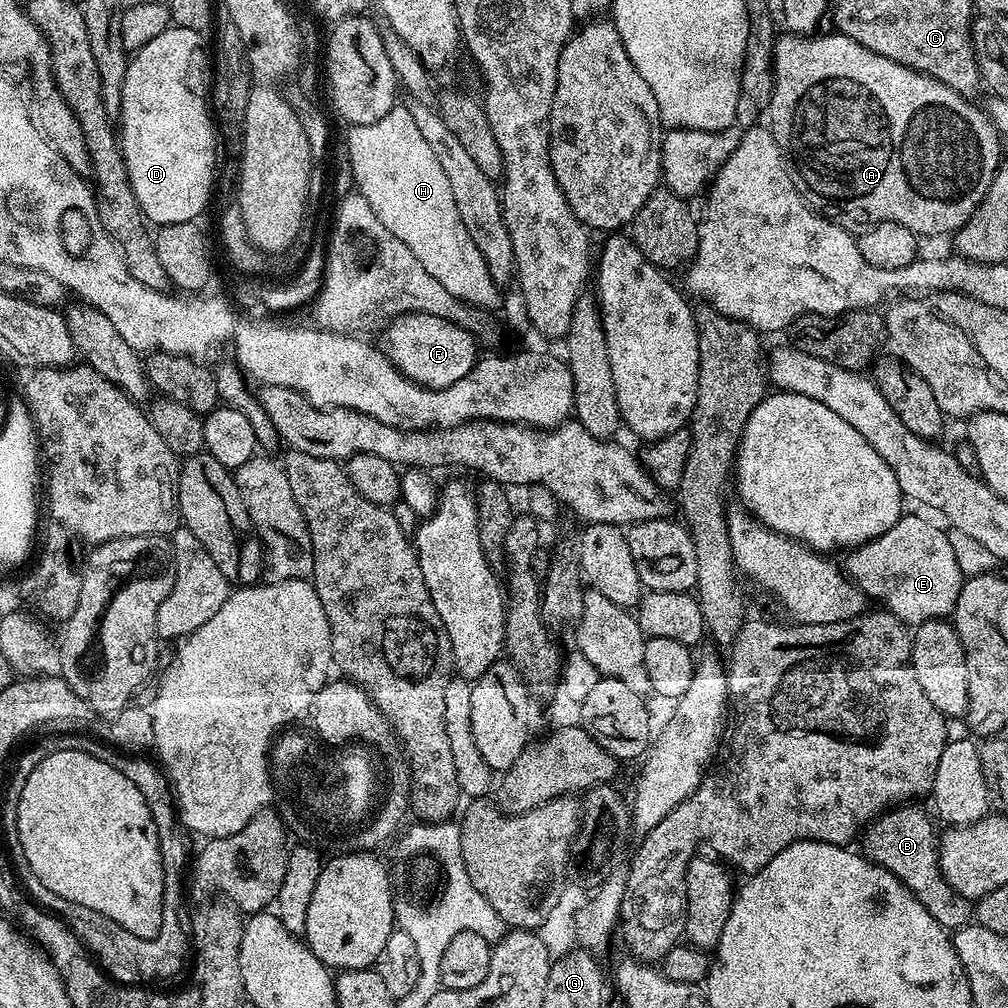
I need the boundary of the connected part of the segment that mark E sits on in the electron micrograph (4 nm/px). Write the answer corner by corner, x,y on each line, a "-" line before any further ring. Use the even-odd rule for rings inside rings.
904,514
886,534
861,544
845,556
848,557
842,560
842,567
848,579
854,580
865,596
881,600
887,611
909,626
948,618
956,611
958,594
966,578
958,570
958,561
943,527
940,529
920,516

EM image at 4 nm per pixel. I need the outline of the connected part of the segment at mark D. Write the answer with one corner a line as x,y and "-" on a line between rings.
175,26
167,28
129,59
126,82
122,82
118,121
120,152
124,155
128,181
144,219
156,226
199,221
208,204
208,196
210,200
214,192
218,133
210,111
210,56
208,60
204,53
204,39
194,30

